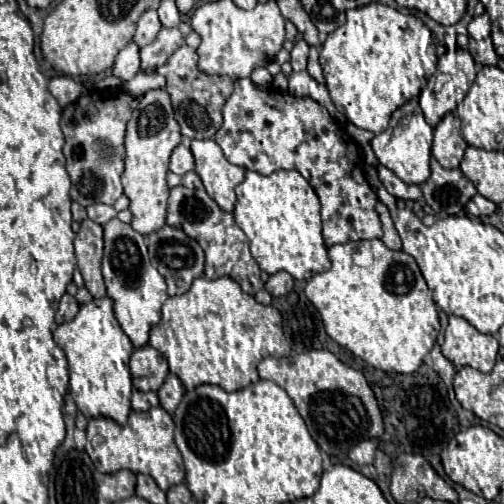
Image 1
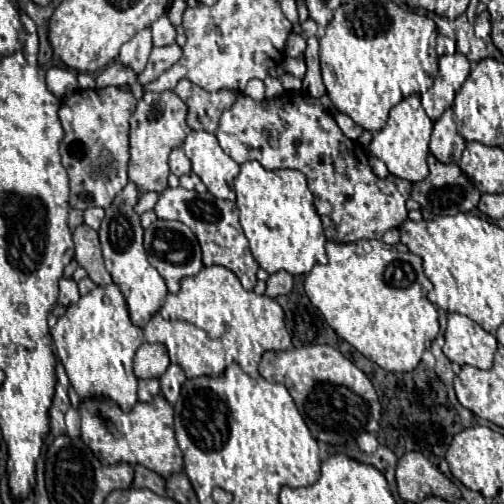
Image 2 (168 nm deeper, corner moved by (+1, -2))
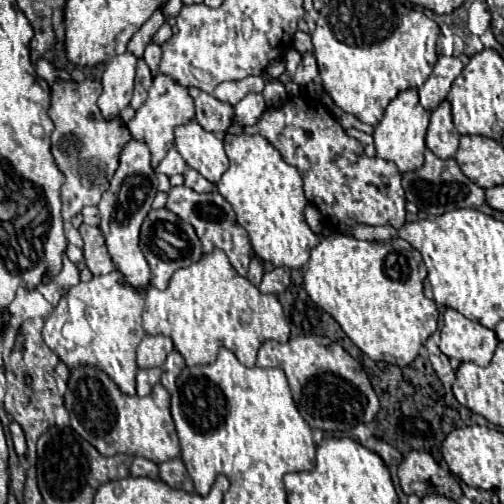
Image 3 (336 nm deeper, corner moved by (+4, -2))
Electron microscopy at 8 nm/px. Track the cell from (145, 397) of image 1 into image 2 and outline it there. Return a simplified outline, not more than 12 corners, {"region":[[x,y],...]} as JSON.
{"region":[[141,379],[139,401],[159,395],[159,379]]}

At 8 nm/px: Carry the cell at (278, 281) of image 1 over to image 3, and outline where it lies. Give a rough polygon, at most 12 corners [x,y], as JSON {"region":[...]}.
{"region":[[290,269],[264,275],[260,291],[278,295],[290,285]]}

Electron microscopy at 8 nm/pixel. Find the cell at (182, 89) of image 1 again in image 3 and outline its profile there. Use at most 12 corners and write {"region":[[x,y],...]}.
{"region":[[190,87],[196,121],[210,133],[228,131],[234,109]]}

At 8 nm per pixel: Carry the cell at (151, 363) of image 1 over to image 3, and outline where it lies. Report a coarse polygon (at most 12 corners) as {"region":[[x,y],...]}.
{"region":[[146,335],[138,367],[162,367],[174,350],[169,337]]}

